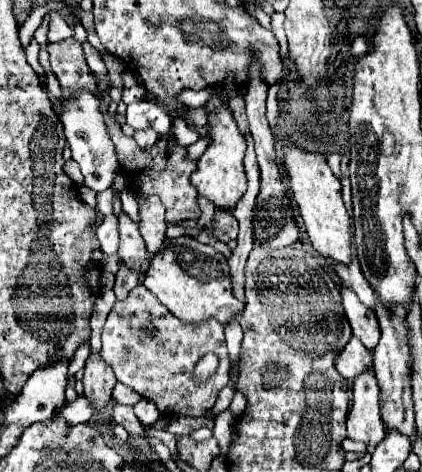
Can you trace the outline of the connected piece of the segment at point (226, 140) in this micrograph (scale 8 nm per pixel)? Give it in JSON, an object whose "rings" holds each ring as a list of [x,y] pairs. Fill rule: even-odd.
{"rings":[[[215,97],[205,107],[211,109],[209,123],[207,123],[207,133],[213,137],[213,141],[207,147],[207,151],[199,157],[199,167],[191,175],[191,183],[197,189],[199,197],[209,199],[215,205],[215,209],[231,211],[247,191],[247,177],[245,177],[245,171],[243,171],[243,155],[245,155],[247,143],[245,143],[243,135],[239,133],[237,123],[235,123],[227,105],[223,105]]]}

